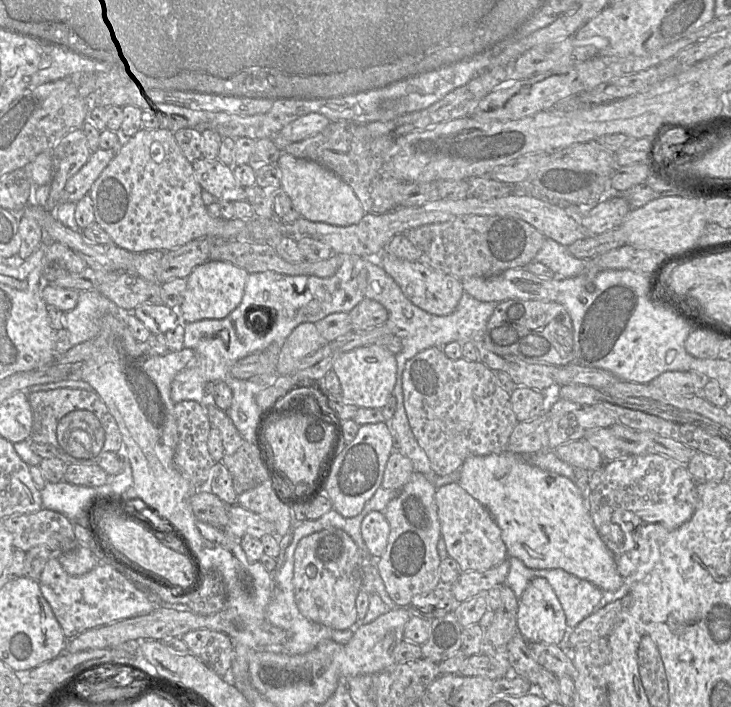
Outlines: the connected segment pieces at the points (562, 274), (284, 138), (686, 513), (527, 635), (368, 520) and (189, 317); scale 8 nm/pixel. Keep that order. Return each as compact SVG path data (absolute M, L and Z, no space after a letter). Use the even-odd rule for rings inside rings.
M547 238L534 260L550 268L557 278L570 278L583 273L588 261L574 257L567 247Z
M310 113L288 123L272 137L272 141L283 151L287 145L293 142L299 142L318 134L329 123L330 120L322 114Z
M656 452L605 461L599 469L591 472L589 486L593 524L613 554L617 570L624 579L633 575L648 560L655 545L659 545L670 532L692 517L698 504L696 483L687 466ZM613 523L619 525L624 534L624 540L620 544L609 538L608 527Z
M545 578L531 580L519 599L517 627L527 642L559 645L568 625L554 590Z
M371 511L361 523L363 541L374 558L380 558L384 553L390 533L390 526L383 512Z
M208 260L195 267L186 278L183 301L177 310L181 322L227 317L242 301L248 276L246 270L226 261Z

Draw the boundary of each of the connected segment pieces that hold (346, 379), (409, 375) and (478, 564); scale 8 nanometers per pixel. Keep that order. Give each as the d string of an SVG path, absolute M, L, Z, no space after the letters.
M381 344L358 347L342 354L334 362L332 370L339 379L342 397L359 408L382 409L393 395L397 362L395 354Z
M438 347L425 349L406 362L402 389L409 425L429 458L433 474L437 476L446 476L459 470L468 456L484 456L506 450L509 437L518 424L510 392L500 385L491 369L480 361L468 361L463 357L451 360Z
M458 483L439 487L435 494L441 535L448 556L456 560L460 571L485 571L508 558L501 530L490 512Z

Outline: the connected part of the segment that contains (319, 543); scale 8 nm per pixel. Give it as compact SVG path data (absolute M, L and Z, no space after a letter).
M330 527L302 538L294 553L293 587L300 613L336 630L356 627L356 598L362 590L362 550L349 534Z

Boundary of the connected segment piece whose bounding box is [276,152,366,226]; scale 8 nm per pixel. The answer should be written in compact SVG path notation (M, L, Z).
M283 152L276 165L281 171L281 189L289 196L300 216L335 226L350 226L366 214L352 188L322 165Z

